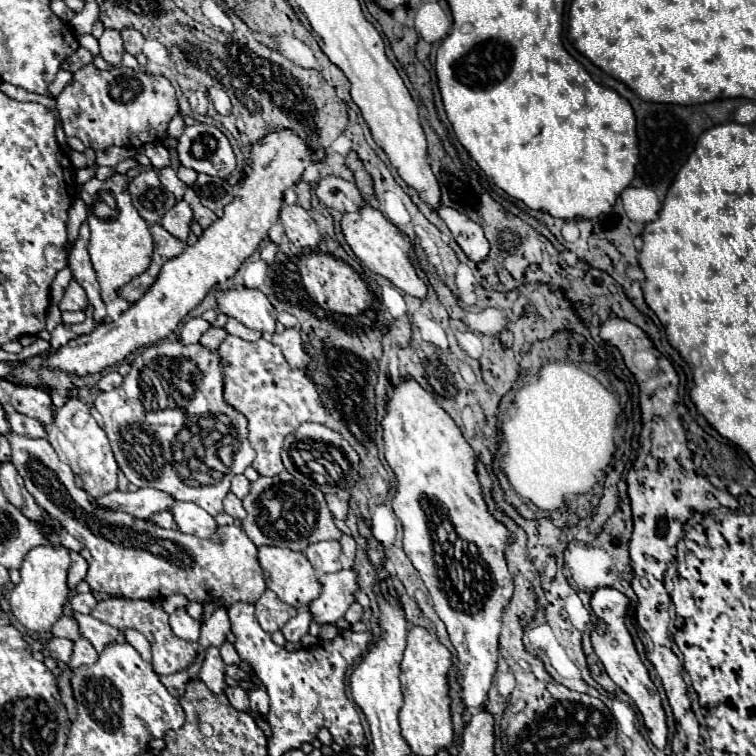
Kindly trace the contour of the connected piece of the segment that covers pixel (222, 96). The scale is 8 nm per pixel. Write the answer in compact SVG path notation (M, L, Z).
M211 88L209 98L211 98L211 102L219 114L223 114L223 116L231 114L231 100L229 100L227 92L223 92L221 88Z

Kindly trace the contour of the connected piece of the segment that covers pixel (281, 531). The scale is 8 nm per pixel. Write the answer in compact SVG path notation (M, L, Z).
M283 470L281 474L271 476L271 478L261 476L259 480L255 480L251 484L249 496L243 498L243 508L247 510L247 518L243 520L243 530L247 532L247 536L251 538L251 542L255 546L271 544L271 546L279 546L279 548L289 548L289 550L303 552L313 542L319 542L319 540L339 540L343 536L343 532L335 526L333 514L329 514L329 508L327 508L327 502L325 502L323 492L317 486L313 486L313 484L299 482L287 470Z

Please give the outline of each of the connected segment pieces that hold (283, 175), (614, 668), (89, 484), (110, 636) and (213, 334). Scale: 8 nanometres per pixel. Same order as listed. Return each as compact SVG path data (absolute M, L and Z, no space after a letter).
M291 130L273 132L255 142L251 148L253 170L247 174L243 186L237 188L233 202L225 206L222 218L218 218L203 232L197 244L187 246L179 256L171 258L161 268L159 278L147 290L147 294L137 304L127 308L117 322L99 324L91 334L81 334L63 348L51 350L51 354L45 358L47 366L53 370L63 370L69 376L89 376L119 364L131 352L151 346L155 340L167 338L213 286L227 282L257 250L279 216L285 190L301 178L311 160L311 150Z
M599 588L593 592L591 596L591 608L593 612L597 614L597 624L591 632L591 642L593 642L593 648L595 648L595 654L599 656L599 660L603 662L609 678L623 690L627 692L633 702L637 704L639 712L643 714L643 720L645 720L645 726L649 730L649 738L651 742L663 750L667 746L667 724L665 724L665 712L663 712L663 706L661 706L661 698L659 698L659 692L653 684L653 680L649 678L649 672L645 668L645 664L641 662L639 654L637 654L637 648L635 648L635 642L625 626L625 614L627 614L627 606L629 606L629 598L615 590L615 588Z
M67 400L55 414L53 424L45 424L49 434L49 444L55 448L61 462L65 462L75 476L81 478L83 488L93 498L101 498L113 490L117 490L117 462L113 458L109 440L95 422L95 418L89 412L89 406L85 406L81 400Z
M75 612L73 616L79 622L81 634L95 646L95 650L99 654L105 650L105 646L109 646L113 642L125 642L125 636L117 628L113 628L109 624L103 624L101 620L95 620L93 616L87 616L87 614Z
M211 326L203 336L201 336L201 344L203 346L207 346L207 348L219 348L221 346L221 342L227 338L229 334L227 334L227 330L225 328L219 328L219 326Z

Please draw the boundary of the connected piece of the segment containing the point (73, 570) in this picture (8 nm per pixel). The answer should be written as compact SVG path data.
M69 552L71 554L71 568L69 568L69 578L67 578L67 584L71 590L75 590L75 586L85 580L85 574L87 574L87 560L79 554L79 552Z

